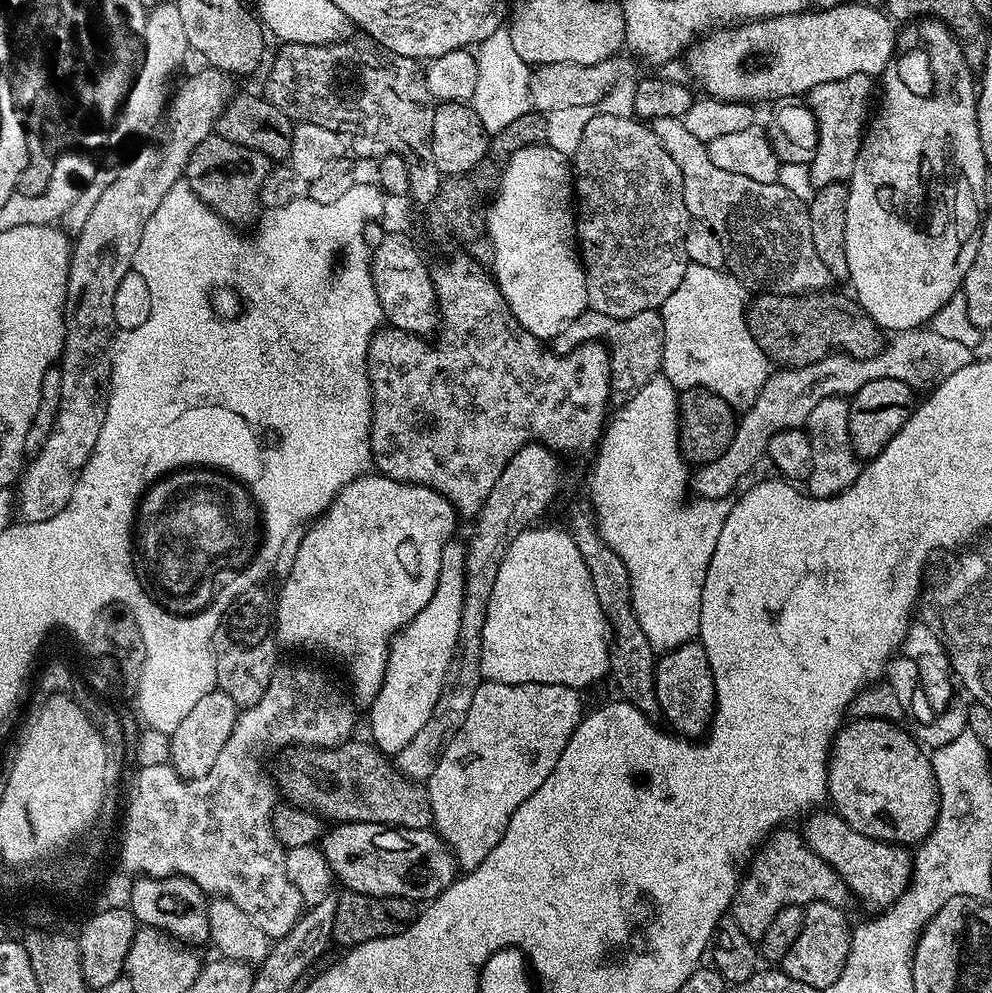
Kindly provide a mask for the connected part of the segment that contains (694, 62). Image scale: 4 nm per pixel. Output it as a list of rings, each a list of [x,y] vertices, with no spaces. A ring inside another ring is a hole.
[[[843,2],[833,8],[791,12],[785,16],[765,16],[761,20],[724,26],[719,30],[709,31],[707,35],[697,39],[687,49],[688,68],[700,79],[709,97],[717,100],[743,100],[745,102],[800,98],[814,86],[822,86],[822,82],[838,82],[842,78],[850,78],[850,74],[876,78],[889,71],[898,52],[896,32],[892,29],[893,21],[879,7],[877,8]],[[756,55],[760,55],[765,60],[765,64],[760,64],[757,68],[752,68],[747,72],[744,69],[744,63],[751,56]]]

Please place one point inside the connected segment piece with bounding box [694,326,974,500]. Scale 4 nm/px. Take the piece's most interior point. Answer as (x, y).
(922, 359)

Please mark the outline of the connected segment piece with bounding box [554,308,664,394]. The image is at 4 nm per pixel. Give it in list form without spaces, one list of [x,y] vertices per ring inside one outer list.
[[[655,308],[642,310],[642,314],[634,314],[625,320],[612,320],[608,316],[599,316],[591,310],[571,320],[556,337],[554,344],[557,349],[571,350],[581,343],[580,328],[584,332],[597,332],[608,350],[612,367],[613,393],[631,394],[637,392],[646,382],[661,371],[664,362],[664,319]]]

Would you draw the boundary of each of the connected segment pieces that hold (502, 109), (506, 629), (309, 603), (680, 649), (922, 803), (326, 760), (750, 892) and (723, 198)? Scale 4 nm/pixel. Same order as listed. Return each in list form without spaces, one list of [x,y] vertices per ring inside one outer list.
[[[504,26],[494,30],[490,38],[483,40],[475,49],[474,55],[478,78],[474,82],[474,94],[470,103],[478,114],[478,122],[482,122],[485,132],[495,134],[506,130],[506,126],[510,126],[514,118],[522,118],[522,114],[526,114],[532,108],[530,66],[522,58],[518,58],[508,29]]]
[[[529,526],[525,528],[514,542],[504,552],[502,562],[498,566],[498,576],[494,578],[494,588],[490,590],[488,609],[486,610],[486,622],[482,630],[482,646],[480,647],[481,675],[491,683],[504,685],[566,685],[577,690],[598,681],[603,675],[609,673],[608,650],[608,619],[602,614],[602,606],[598,602],[598,594],[594,594],[594,582],[590,578],[590,570],[586,562],[582,562],[582,554],[578,554],[578,546],[574,542],[572,533],[560,528],[540,528],[541,526]]]
[[[365,474],[358,477],[354,482],[350,482],[341,492],[332,500],[332,505],[328,508],[327,512],[323,513],[315,522],[307,525],[306,531],[300,536],[300,545],[298,546],[298,554],[292,560],[290,570],[283,573],[280,584],[280,593],[275,593],[274,599],[276,601],[276,638],[281,645],[284,644],[288,648],[309,648],[312,652],[321,652],[324,656],[333,656],[340,664],[345,664],[348,667],[348,672],[352,675],[352,680],[356,683],[356,696],[354,692],[354,700],[357,705],[364,704],[363,706],[371,706],[374,698],[378,694],[378,690],[382,690],[382,682],[386,678],[386,662],[388,661],[388,648],[392,644],[392,640],[404,629],[405,626],[418,614],[418,610],[422,610],[422,606],[426,606],[426,602],[430,602],[430,598],[434,596],[434,590],[438,586],[438,574],[440,573],[440,563],[442,562],[442,550],[453,539],[452,531],[456,528],[456,520],[458,521],[458,513],[453,508],[451,502],[443,496],[440,492],[436,492],[433,488],[428,488],[425,484],[404,484],[400,480],[392,480],[389,476],[382,476],[379,474]]]
[[[699,642],[671,648],[657,659],[654,690],[660,716],[668,719],[667,727],[673,733],[685,738],[700,738],[707,733],[716,713],[716,679],[712,676],[706,650]]]
[[[870,714],[860,719],[864,720],[849,719],[832,739],[832,751],[828,754],[828,800],[831,807],[837,816],[858,830],[858,834],[866,834],[866,838],[901,846],[919,845],[932,833],[940,809],[940,795],[929,753],[911,731],[903,732],[899,723],[876,720]]]
[[[349,738],[334,748],[292,746],[283,753],[284,765],[280,768],[278,788],[283,799],[297,804],[328,822],[341,824],[391,824],[393,828],[432,828],[432,811],[427,787],[401,776],[395,763],[375,744]]]
[[[781,826],[769,832],[767,840],[755,849],[754,855],[740,878],[730,915],[746,938],[759,942],[766,934],[766,926],[774,922],[778,910],[791,904],[807,906],[821,900],[842,909],[849,907],[850,893],[846,882],[804,841],[803,835],[792,826]]]
[[[658,118],[651,121],[650,127],[658,142],[666,146],[666,154],[670,154],[678,170],[682,170],[684,201],[688,207],[689,217],[714,230],[714,234],[722,242],[727,271],[743,280],[745,285],[753,289],[760,288],[756,290],[761,293],[772,292],[775,296],[823,292],[831,285],[828,283],[833,283],[834,278],[830,270],[826,270],[822,258],[818,258],[818,250],[814,250],[814,233],[810,231],[810,214],[805,201],[790,194],[790,190],[783,188],[779,182],[754,182],[754,178],[742,178],[742,174],[730,174],[730,170],[714,166],[714,162],[710,162],[707,143],[694,138],[694,134],[686,130],[681,118]]]

